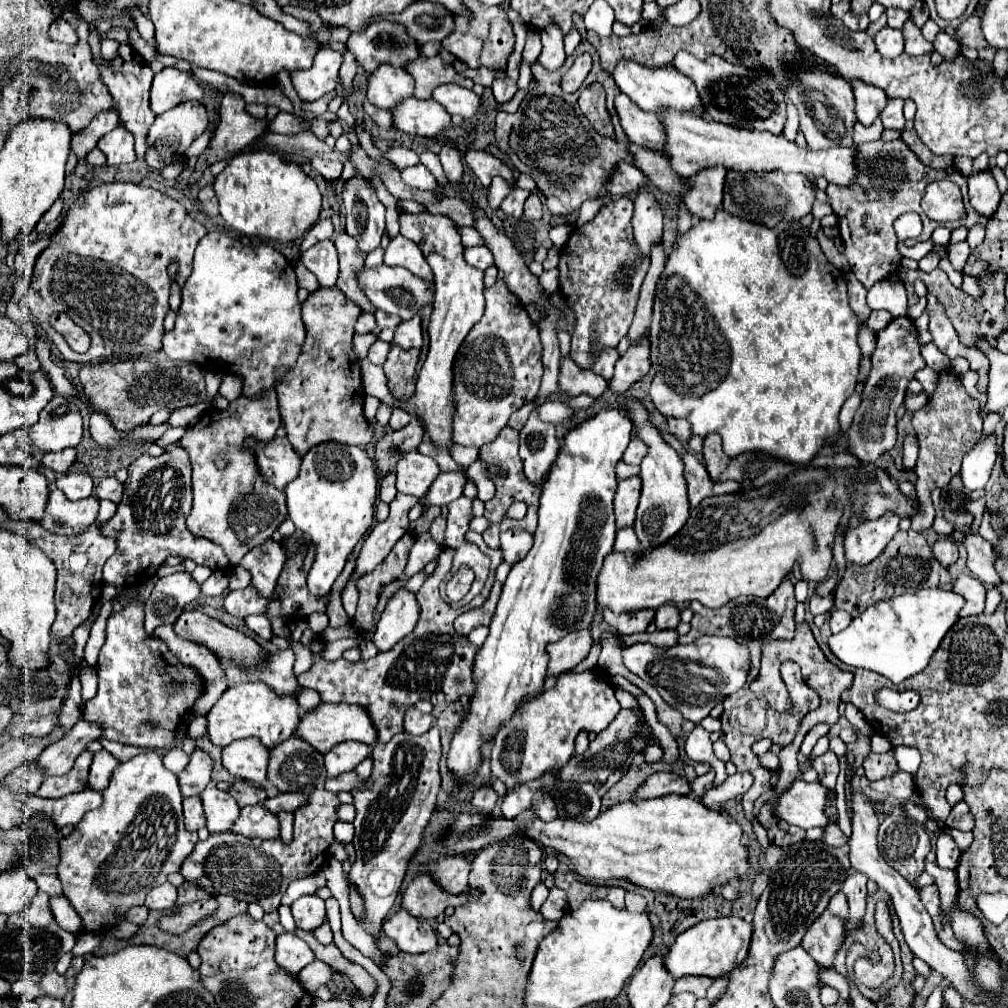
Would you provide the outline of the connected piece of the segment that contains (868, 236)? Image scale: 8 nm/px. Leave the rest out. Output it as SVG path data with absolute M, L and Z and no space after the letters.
M873 141L873 143L863 143L855 145L859 151L859 181L851 187L841 187L841 185L829 185L827 195L829 203L833 207L833 213L839 219L839 235L845 245L845 257L851 265L851 271L855 277L869 289L877 281L885 279L889 273L895 273L899 269L899 251L897 251L897 233L893 229L893 223L899 215L907 211L915 211L923 219L923 233L917 239L905 239L905 245L915 245L919 241L927 241L931 237L931 231L935 229L935 221L929 219L923 209L921 209L921 199L925 195L925 187L939 179L954 181L961 190L961 195L967 216L951 223L945 223L945 227L956 229L959 226L971 229L973 225L987 225L987 217L977 213L969 202L968 183L958 172L947 174L944 170L936 170L929 165L923 165L903 141Z

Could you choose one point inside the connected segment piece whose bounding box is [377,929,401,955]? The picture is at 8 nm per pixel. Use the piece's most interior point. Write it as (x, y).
(386, 944)

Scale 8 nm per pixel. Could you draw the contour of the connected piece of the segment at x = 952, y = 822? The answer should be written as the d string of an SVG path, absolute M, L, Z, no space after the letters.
M962 800L957 805L953 805L951 813L944 824L951 829L971 831L973 829L973 817L971 817L971 813L967 809L967 803Z

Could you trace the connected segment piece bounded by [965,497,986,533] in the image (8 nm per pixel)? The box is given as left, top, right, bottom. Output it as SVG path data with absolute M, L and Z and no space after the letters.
M984 497L980 498L979 501L969 501L969 499L967 499L967 505L965 505L965 507L967 507L967 509L969 509L969 511L971 511L974 516L974 520L969 529L969 533L978 533L985 506L986 500Z

